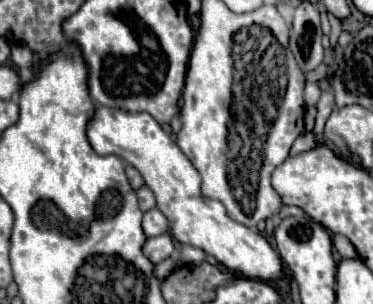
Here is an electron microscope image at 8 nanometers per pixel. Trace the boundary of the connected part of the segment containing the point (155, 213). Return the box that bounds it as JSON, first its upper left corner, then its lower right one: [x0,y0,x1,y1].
[142,209,170,237]

